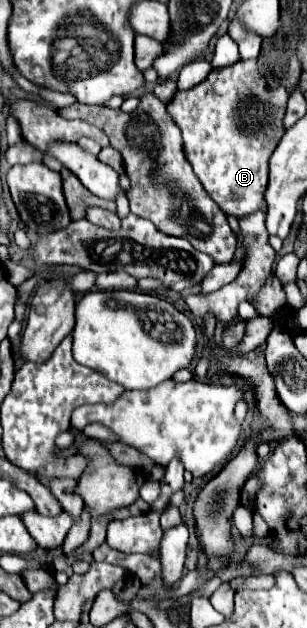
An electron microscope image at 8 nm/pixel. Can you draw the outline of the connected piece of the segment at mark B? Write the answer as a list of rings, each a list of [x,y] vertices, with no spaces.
[[[248,59],[248,61],[238,61],[230,67],[212,69],[202,83],[198,83],[188,91],[178,91],[172,97],[172,101],[166,105],[168,115],[182,131],[184,155],[188,163],[192,165],[202,187],[208,191],[208,195],[218,203],[218,207],[226,215],[244,217],[254,211],[266,209],[264,191],[268,185],[268,161],[274,149],[278,147],[282,135],[286,133],[282,125],[286,103],[288,103],[288,89],[286,87],[270,89],[258,71],[256,59]]]

